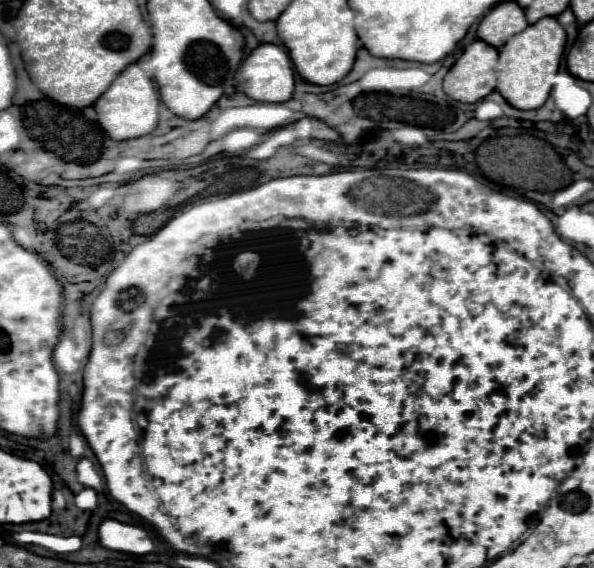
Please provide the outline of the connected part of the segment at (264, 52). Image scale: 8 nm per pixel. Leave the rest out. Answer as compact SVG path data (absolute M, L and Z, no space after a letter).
M260 44L242 62L238 72L238 90L256 102L286 102L294 92L294 68L284 46Z

